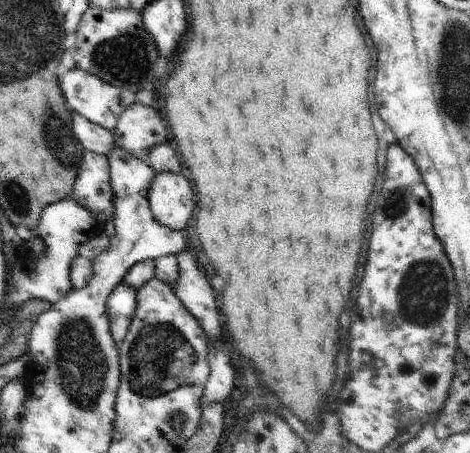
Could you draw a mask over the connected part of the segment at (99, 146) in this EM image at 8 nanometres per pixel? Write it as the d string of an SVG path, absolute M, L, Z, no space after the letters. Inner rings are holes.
M70 109L69 112L72 118L72 129L78 141L87 151L107 156L115 145L113 131L87 120L78 112Z

